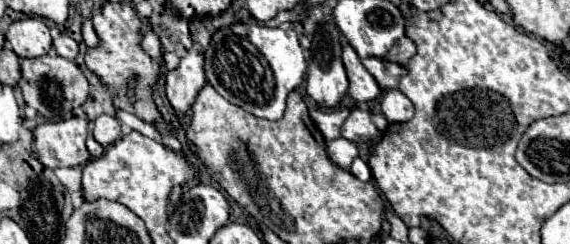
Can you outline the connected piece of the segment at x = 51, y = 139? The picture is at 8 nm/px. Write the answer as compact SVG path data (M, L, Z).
M78 116L62 122L38 124L32 132L38 160L48 168L84 166L84 162L90 160L84 144L88 136L86 126L88 122Z

